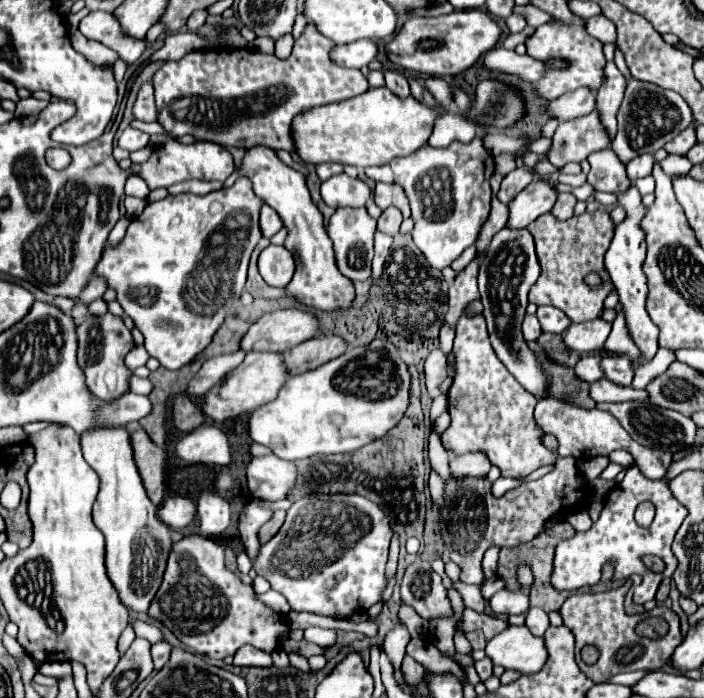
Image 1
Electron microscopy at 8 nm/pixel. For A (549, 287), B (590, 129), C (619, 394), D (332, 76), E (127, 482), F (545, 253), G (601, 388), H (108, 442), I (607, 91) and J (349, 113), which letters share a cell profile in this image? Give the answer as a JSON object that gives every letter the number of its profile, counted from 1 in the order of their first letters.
{"A":1,"B":2,"C":3,"D":4,"E":5,"F":1,"G":3,"H":5,"I":6,"J":7}

